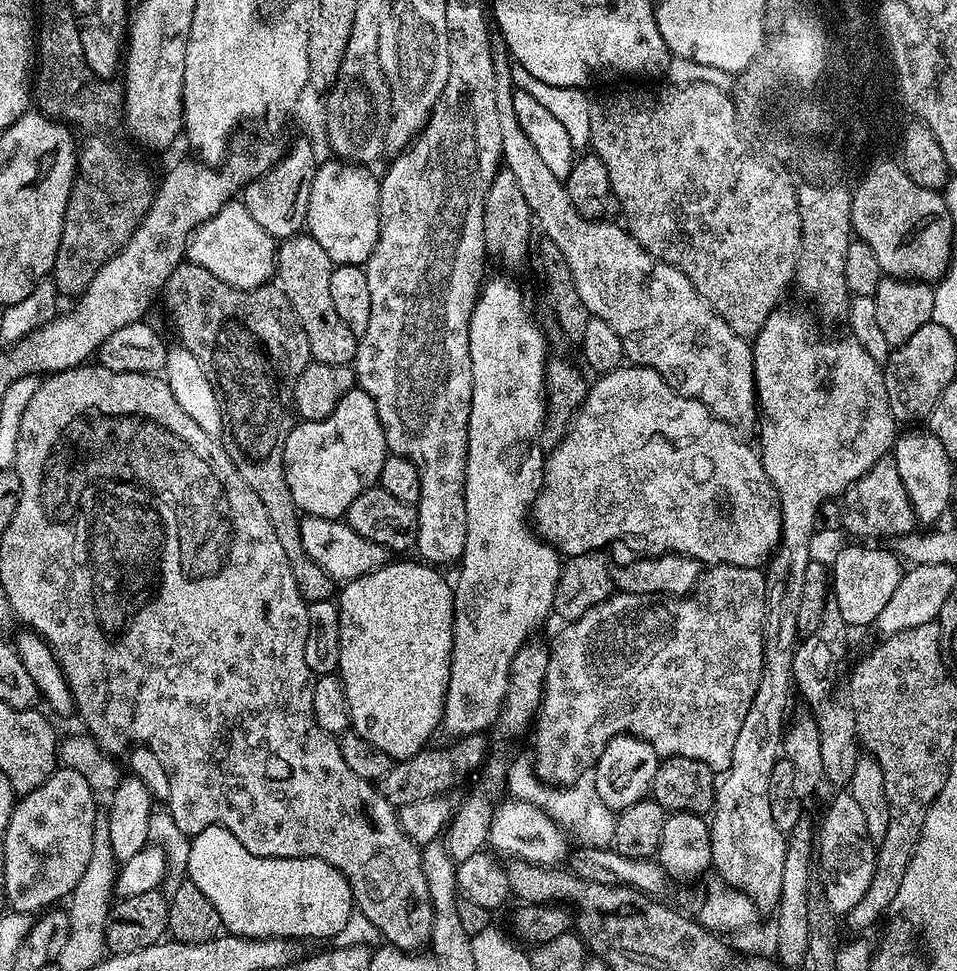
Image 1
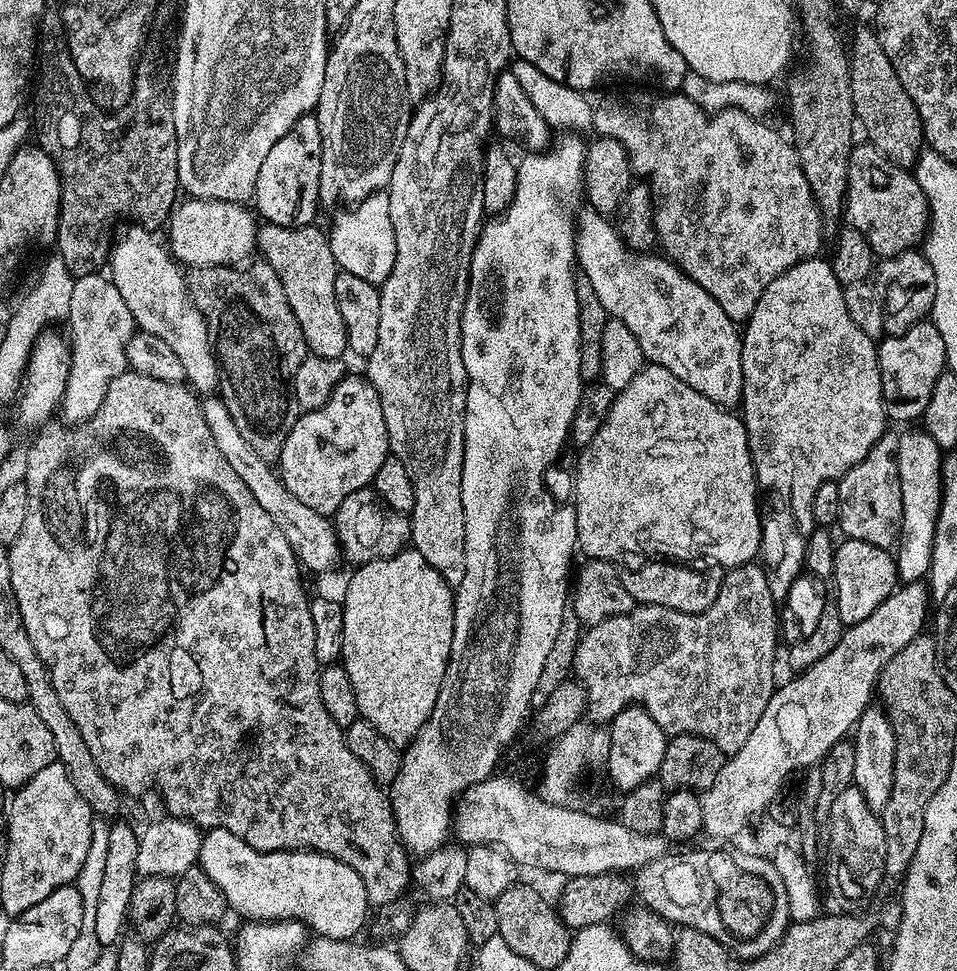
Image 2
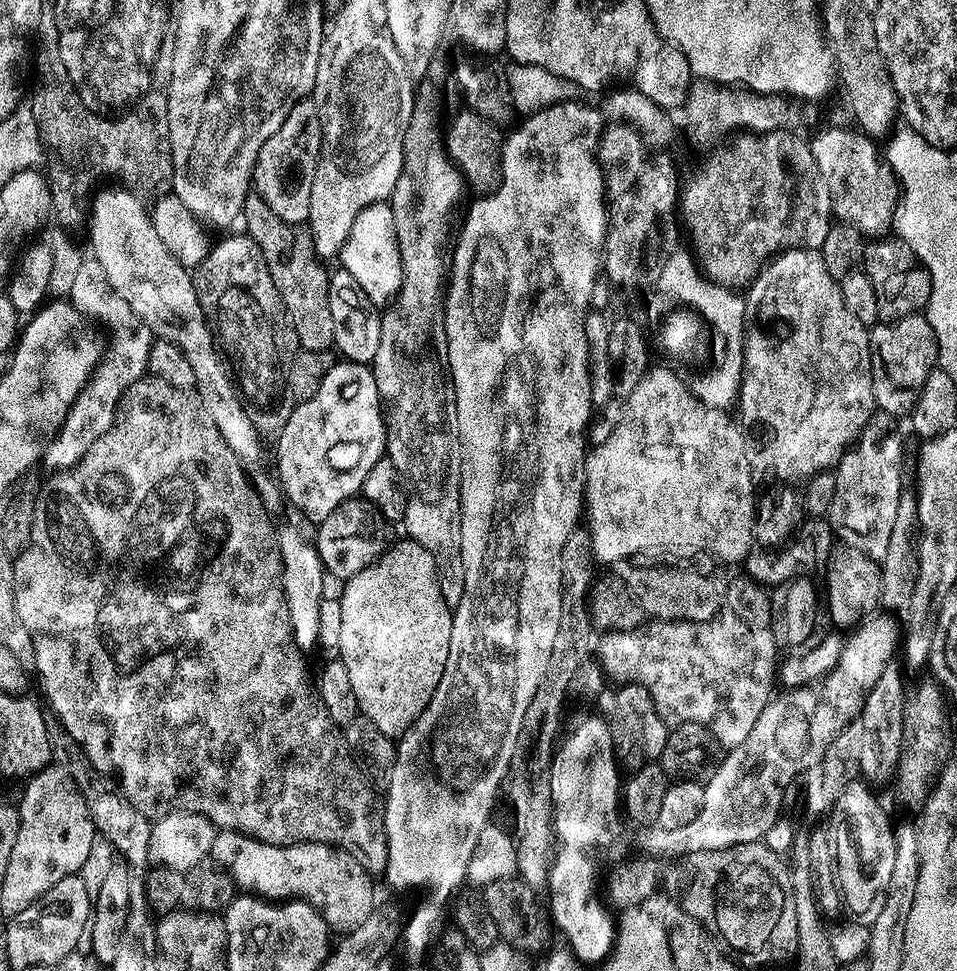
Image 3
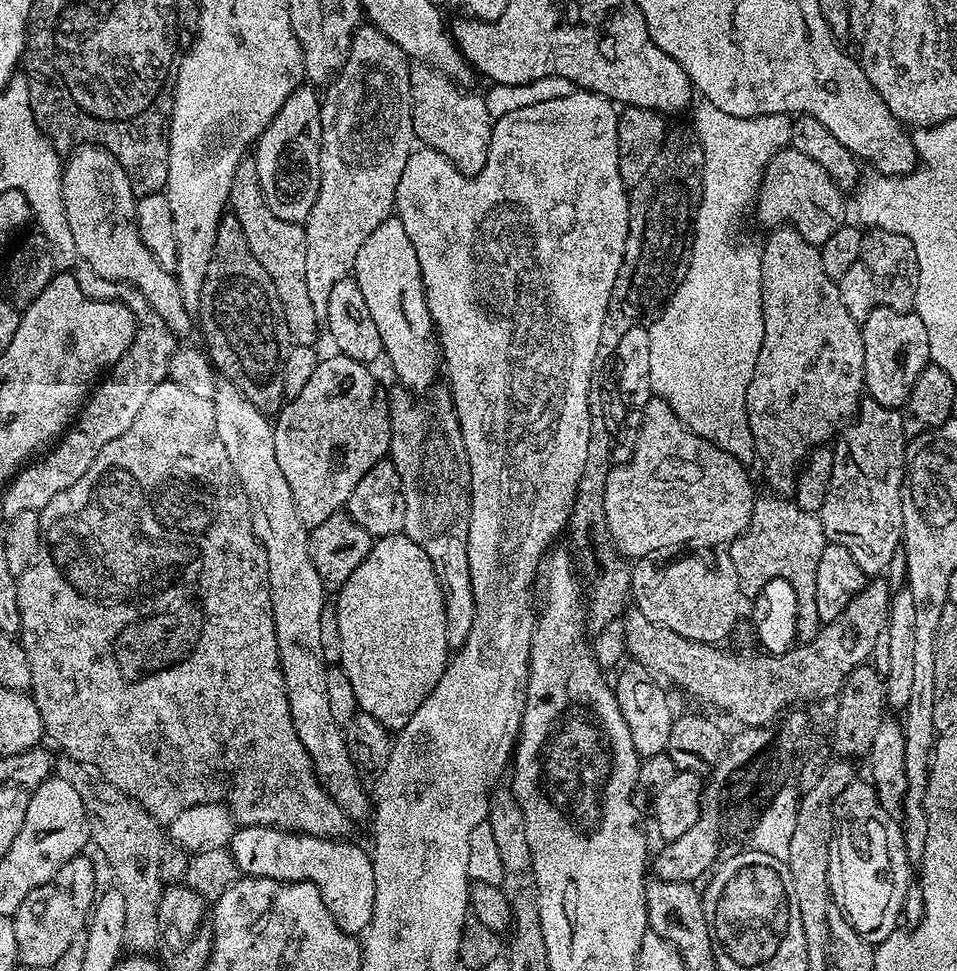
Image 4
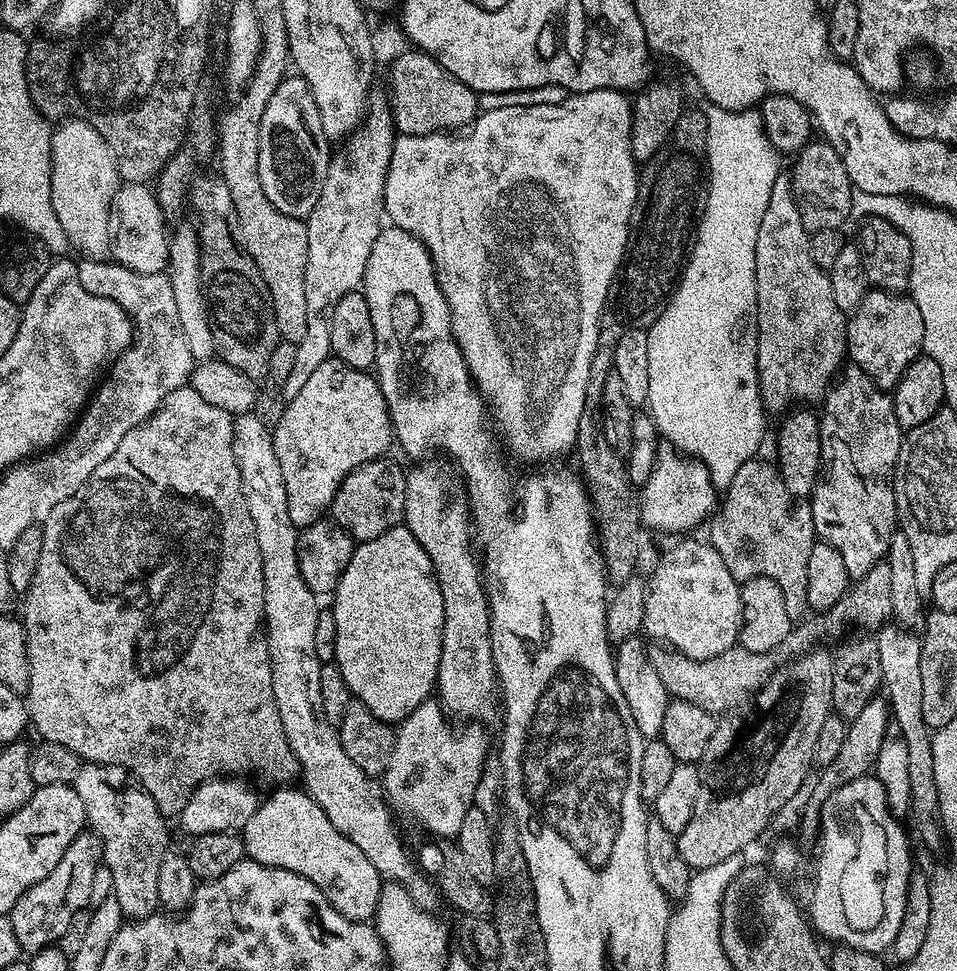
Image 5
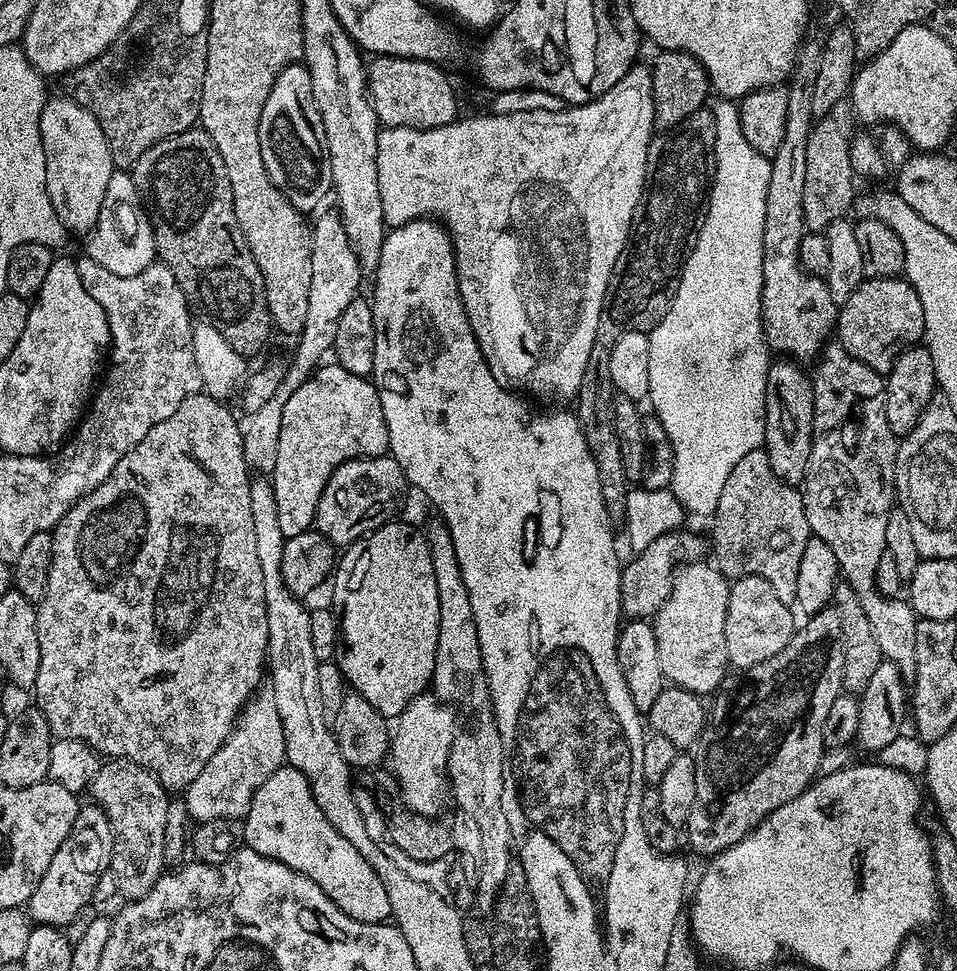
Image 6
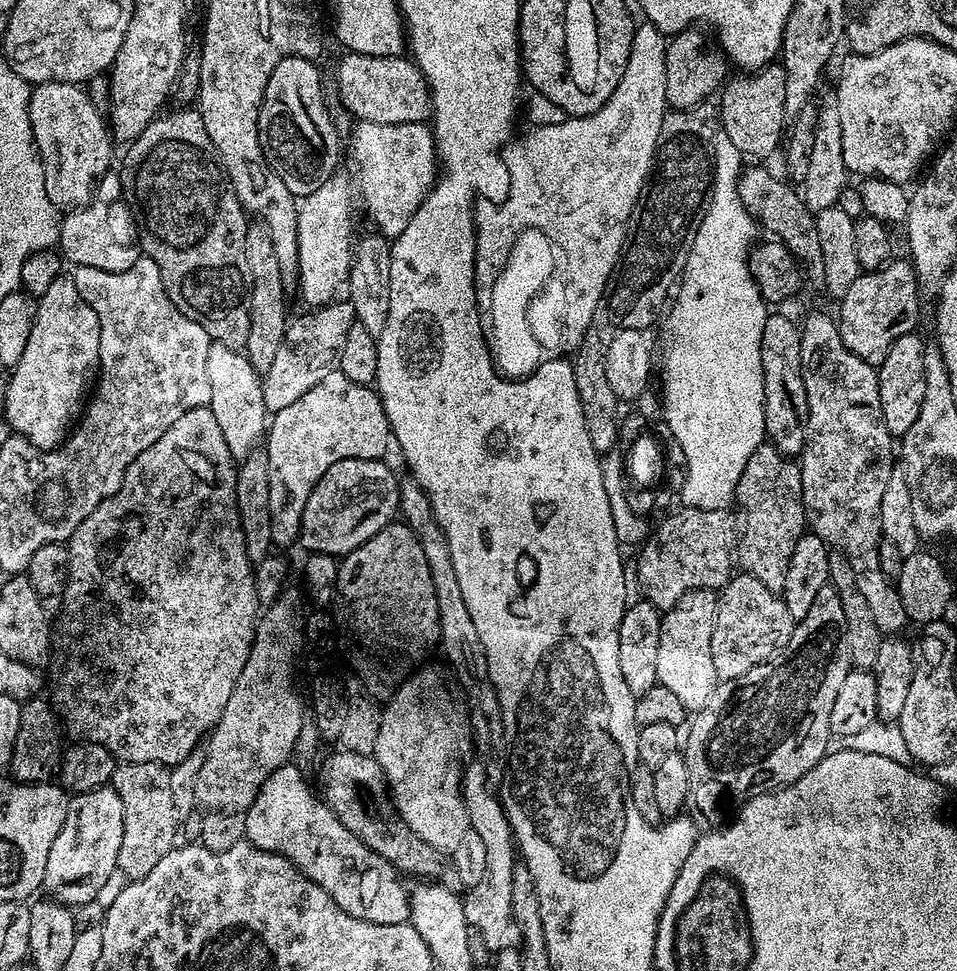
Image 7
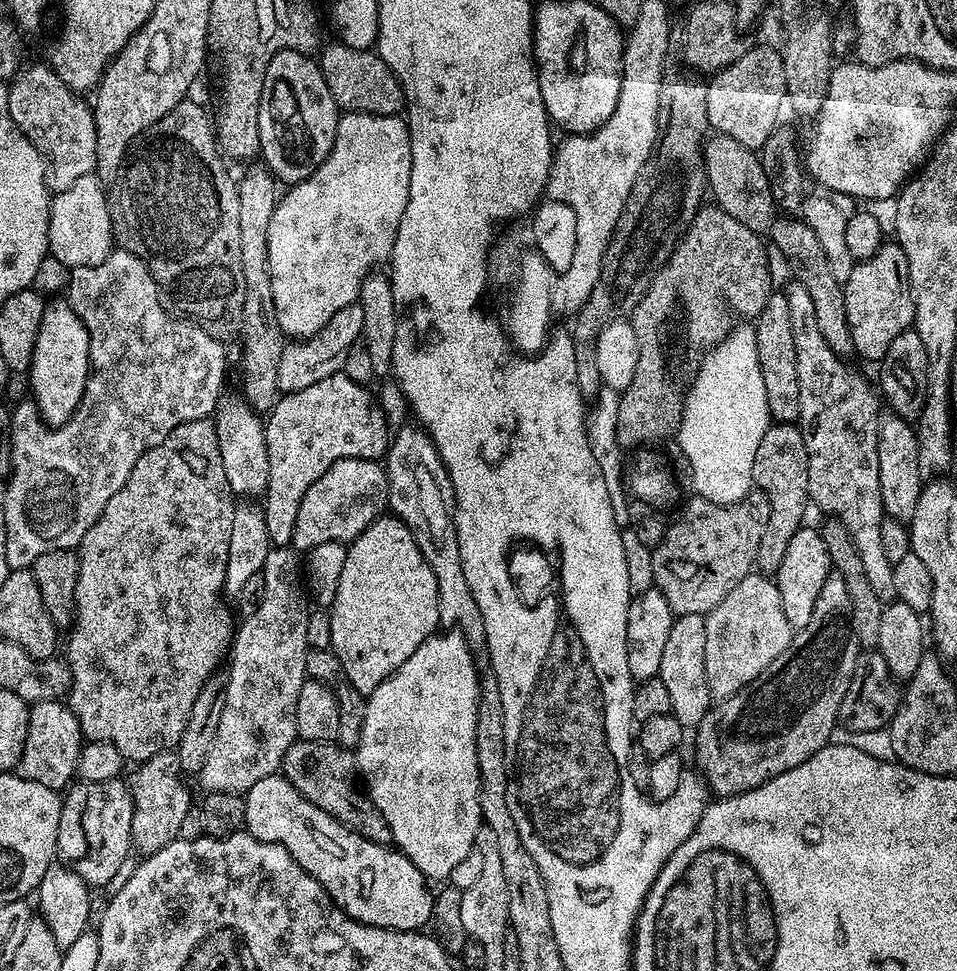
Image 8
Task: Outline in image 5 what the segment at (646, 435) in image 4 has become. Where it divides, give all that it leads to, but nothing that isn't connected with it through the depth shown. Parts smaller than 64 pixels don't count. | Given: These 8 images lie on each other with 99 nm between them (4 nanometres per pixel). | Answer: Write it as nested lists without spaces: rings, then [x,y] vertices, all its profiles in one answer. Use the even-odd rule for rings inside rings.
[[[671,446],[657,451],[653,470],[639,492],[639,519],[645,529],[653,528],[656,532],[691,533],[691,528],[698,527],[704,519],[705,523],[718,508],[718,489],[708,469]]]

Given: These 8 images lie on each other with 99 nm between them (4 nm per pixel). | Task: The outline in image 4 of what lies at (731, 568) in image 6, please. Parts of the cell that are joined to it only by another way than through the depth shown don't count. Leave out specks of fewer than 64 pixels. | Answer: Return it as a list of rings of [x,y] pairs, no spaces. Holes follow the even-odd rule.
[[[767,495],[753,503],[747,530],[726,548],[727,559],[734,566],[734,574],[740,583],[740,595],[755,597],[766,582],[786,578],[786,582],[792,580],[790,586],[796,584],[794,594],[800,592],[800,596],[808,596],[808,600],[812,600],[818,558],[822,558],[822,550],[829,544],[822,522],[817,513],[804,512],[791,499]]]

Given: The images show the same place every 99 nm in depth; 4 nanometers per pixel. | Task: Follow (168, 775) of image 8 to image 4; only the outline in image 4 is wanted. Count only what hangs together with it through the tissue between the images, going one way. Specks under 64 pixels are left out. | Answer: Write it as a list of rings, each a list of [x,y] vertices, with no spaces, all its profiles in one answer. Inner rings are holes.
[[[60,754],[55,757],[54,772],[78,790],[78,798],[82,798],[82,806],[88,815],[91,843],[97,844],[98,852],[110,862],[115,891],[122,894],[126,906],[126,930],[122,930],[122,938],[127,951],[132,954],[151,953],[160,940],[159,902],[165,890],[160,878],[160,856],[166,843],[161,825],[142,805],[125,792],[119,792],[99,772],[86,770],[85,765],[69,756]]]

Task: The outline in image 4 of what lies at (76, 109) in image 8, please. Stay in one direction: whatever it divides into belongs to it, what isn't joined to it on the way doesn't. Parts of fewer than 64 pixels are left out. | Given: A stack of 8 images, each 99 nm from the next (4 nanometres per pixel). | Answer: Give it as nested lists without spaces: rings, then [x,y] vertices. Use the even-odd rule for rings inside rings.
[[[80,146],[67,157],[60,185],[77,257],[102,274],[102,278],[118,280],[125,286],[133,284],[149,304],[145,305],[160,316],[177,337],[184,338],[194,328],[193,313],[188,312],[182,302],[182,290],[175,275],[167,272],[142,242],[135,222],[138,200],[128,172],[122,170],[120,163],[105,148]]]

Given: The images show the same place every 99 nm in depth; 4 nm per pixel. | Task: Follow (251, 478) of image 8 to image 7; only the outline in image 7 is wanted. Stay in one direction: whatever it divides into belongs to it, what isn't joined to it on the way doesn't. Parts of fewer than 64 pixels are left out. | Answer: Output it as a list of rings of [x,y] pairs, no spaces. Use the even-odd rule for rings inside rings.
[[[212,343],[210,352],[206,354],[206,371],[210,377],[210,402],[218,427],[222,430],[222,438],[226,438],[226,446],[230,446],[230,454],[234,458],[249,456],[261,443],[266,432],[266,409],[262,398],[261,373],[250,366],[247,355],[235,348],[227,348]]]

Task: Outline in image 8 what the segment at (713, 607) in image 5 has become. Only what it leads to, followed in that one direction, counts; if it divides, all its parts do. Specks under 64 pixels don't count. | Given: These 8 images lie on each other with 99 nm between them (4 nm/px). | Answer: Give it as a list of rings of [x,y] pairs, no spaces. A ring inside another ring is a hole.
[[[686,614],[672,621],[670,638],[662,649],[662,666],[658,679],[670,693],[671,715],[685,730],[695,729],[714,703],[706,682],[706,622],[704,616]]]

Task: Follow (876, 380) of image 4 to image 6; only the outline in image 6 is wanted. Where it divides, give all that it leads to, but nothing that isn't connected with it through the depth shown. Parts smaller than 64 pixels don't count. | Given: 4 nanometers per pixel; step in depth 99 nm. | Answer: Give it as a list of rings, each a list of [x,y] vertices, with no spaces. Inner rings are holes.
[[[866,278],[858,286],[858,290],[854,290],[854,294],[850,294],[850,298],[846,298],[846,302],[839,305],[834,336],[851,356],[870,366],[870,370],[886,374],[906,349],[919,345],[924,339],[922,298],[918,298],[918,290],[914,290],[914,286],[906,278]]]

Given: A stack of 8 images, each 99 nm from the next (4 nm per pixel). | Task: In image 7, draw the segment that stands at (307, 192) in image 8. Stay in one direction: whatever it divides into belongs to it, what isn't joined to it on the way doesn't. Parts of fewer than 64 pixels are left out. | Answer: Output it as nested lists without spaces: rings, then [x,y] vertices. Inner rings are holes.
[[[361,120],[355,126],[352,156],[356,159],[356,176],[360,179],[364,204],[377,224],[373,225],[380,230],[405,228],[436,183],[438,157],[432,129],[427,123],[372,124],[368,120]],[[333,178],[327,180],[322,186],[318,186],[318,190],[314,190],[314,194],[303,197],[299,201],[296,209],[296,217],[298,218],[298,293],[302,299],[308,303],[308,306],[319,306],[327,304],[337,295],[336,291],[341,291],[342,285],[346,280],[346,269],[352,259],[352,249],[354,247],[354,235],[352,236],[352,200],[348,197],[348,192],[339,184],[339,179]]]

